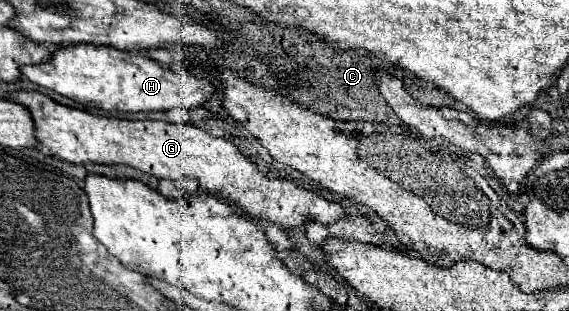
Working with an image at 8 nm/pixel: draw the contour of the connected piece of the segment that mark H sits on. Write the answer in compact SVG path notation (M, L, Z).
M92 44L60 48L52 54L50 62L24 66L22 74L30 82L72 98L82 106L92 106L106 112L166 112L172 108L182 108L182 98L186 98L186 110L194 110L206 104L212 92L212 84L206 78L196 78L186 69L173 71L170 66L162 66L142 52L124 52L118 48Z

